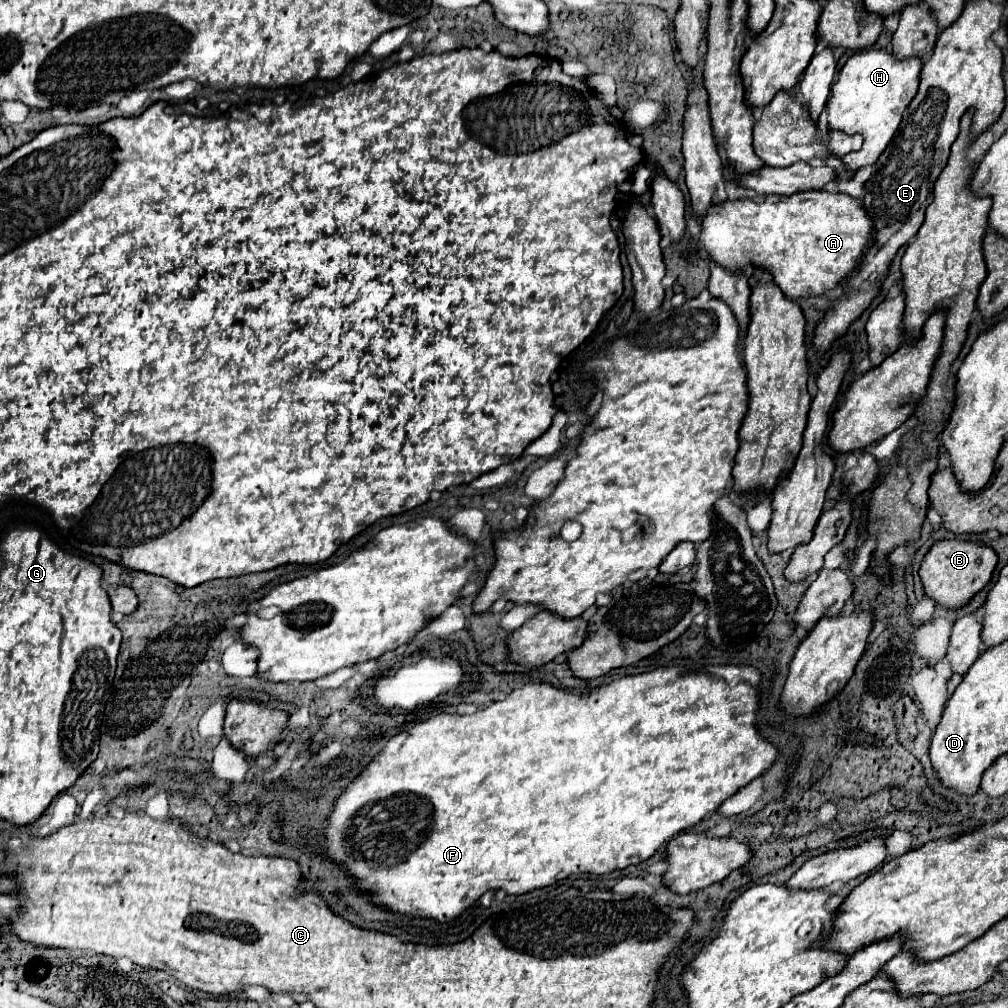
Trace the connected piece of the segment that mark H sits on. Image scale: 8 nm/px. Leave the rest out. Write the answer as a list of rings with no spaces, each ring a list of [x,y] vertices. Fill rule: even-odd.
[[[866,48],[862,52],[856,52],[842,66],[828,100],[828,110],[830,110],[828,126],[838,128],[846,134],[860,132],[864,136],[862,150],[842,158],[846,170],[864,168],[880,158],[888,142],[894,138],[902,122],[904,110],[918,92],[920,70],[922,70],[922,60],[918,56],[900,60],[888,50],[876,50],[876,48]]]

